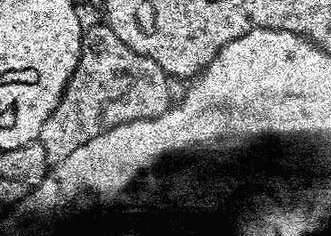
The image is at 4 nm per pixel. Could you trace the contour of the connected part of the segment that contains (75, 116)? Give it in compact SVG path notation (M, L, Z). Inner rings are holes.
M99 22L85 30L78 65L54 113L50 113L46 125L42 125L38 142L46 149L49 164L66 161L74 149L79 149L103 131L135 119L158 117L174 102L174 94L168 88L170 76L161 69L158 61L134 53L134 49L119 39L118 33L114 33L107 22Z

